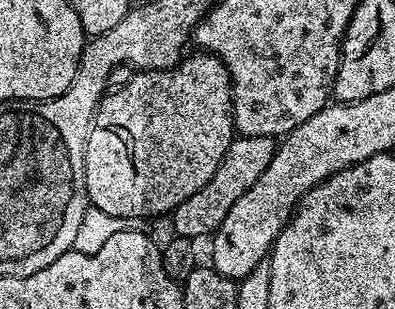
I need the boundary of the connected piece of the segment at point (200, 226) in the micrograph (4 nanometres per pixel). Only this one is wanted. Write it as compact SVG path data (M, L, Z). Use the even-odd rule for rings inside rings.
M236 136L229 151L225 151L225 159L221 159L217 171L213 171L213 179L209 179L209 183L205 183L201 191L189 195L189 199L185 199L185 203L181 203L170 214L169 220L175 228L174 232L180 237L192 239L214 234L229 215L229 207L233 207L233 203L237 203L237 199L241 199L241 195L245 195L245 191L249 191L249 187L253 187L257 179L261 179L261 171L269 167L276 148L277 141L273 137Z

